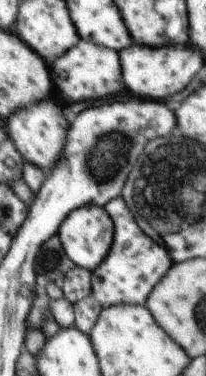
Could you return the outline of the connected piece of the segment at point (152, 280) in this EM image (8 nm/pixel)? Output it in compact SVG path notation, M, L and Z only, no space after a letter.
M122 197L111 200L104 209L113 222L113 241L107 257L91 272L91 295L103 309L121 304L143 305L174 261L163 246L140 230Z

